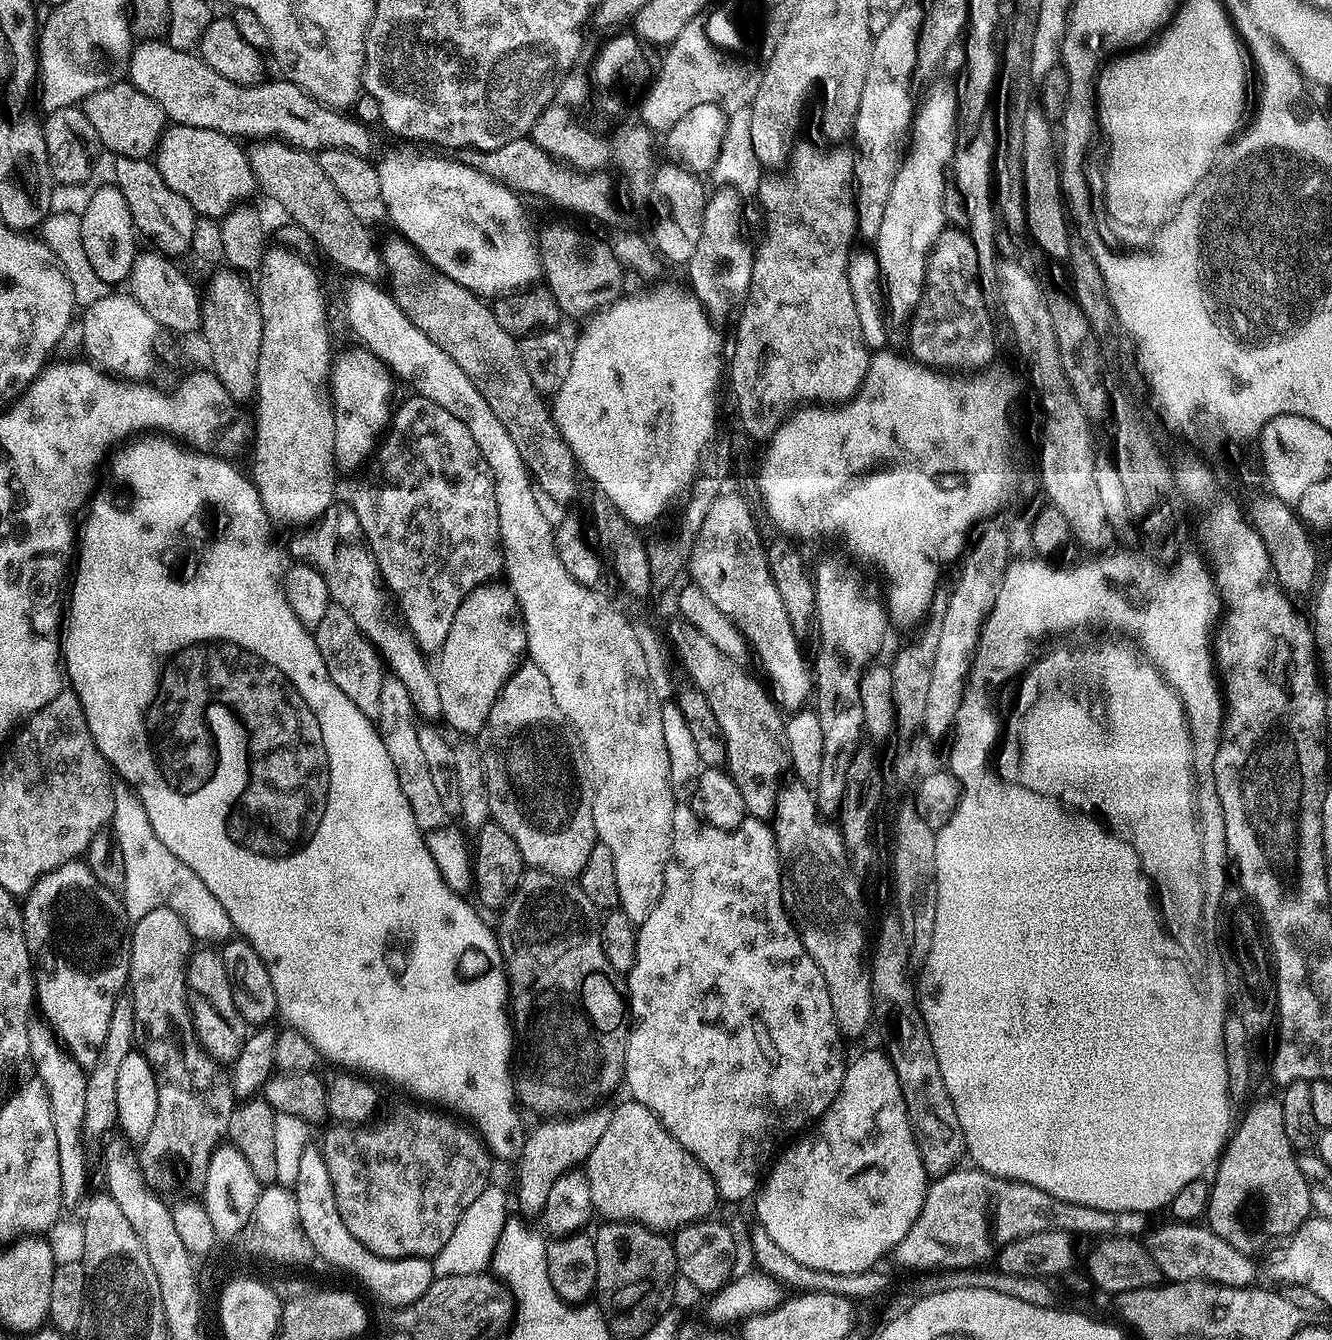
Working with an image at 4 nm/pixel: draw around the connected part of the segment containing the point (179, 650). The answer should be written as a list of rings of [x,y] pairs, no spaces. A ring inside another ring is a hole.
[[[144,434],[131,442],[125,443],[123,447],[116,451],[111,453],[110,463],[107,465],[107,468],[109,467],[108,477],[104,480],[104,489],[101,492],[99,489],[95,493],[94,501],[96,500],[96,505],[93,506],[92,513],[85,518],[84,525],[81,528],[79,525],[78,528],[80,553],[77,556],[75,553],[74,556],[74,575],[71,577],[70,591],[66,596],[66,619],[62,624],[62,639],[60,641],[62,668],[66,673],[67,683],[68,680],[72,683],[69,684],[71,691],[76,693],[78,702],[82,706],[86,726],[90,730],[98,750],[108,759],[109,769],[119,779],[125,780],[127,784],[135,788],[136,795],[139,796],[150,820],[150,826],[162,842],[162,846],[166,846],[166,850],[170,850],[170,854],[174,854],[174,858],[181,860],[190,870],[194,870],[194,874],[198,874],[198,878],[202,878],[202,882],[206,882],[210,894],[214,894],[214,898],[218,898],[218,902],[222,902],[226,914],[230,914],[233,929],[243,939],[247,940],[251,948],[264,960],[264,966],[274,984],[279,1015],[281,1017],[284,1015],[283,1023],[287,1027],[300,1032],[321,1057],[328,1056],[329,1062],[336,1064],[332,1066],[339,1066],[344,1070],[355,1070],[354,1068],[357,1068],[358,1071],[365,1072],[368,1076],[381,1076],[382,1079],[397,1084],[402,1091],[409,1092],[412,1095],[409,1097],[413,1101],[427,1102],[429,1105],[451,1110],[457,1117],[463,1118],[471,1125],[476,1135],[483,1140],[485,1149],[493,1157],[502,1156],[508,1160],[512,1156],[513,1159],[515,1150],[519,1150],[525,1144],[527,1133],[519,1114],[512,1109],[512,1104],[517,1103],[516,1090],[512,1086],[512,1070],[510,1067],[510,1061],[514,1055],[514,1041],[510,1023],[508,973],[504,971],[504,955],[500,953],[500,942],[497,933],[494,931],[493,925],[491,928],[479,916],[481,913],[475,907],[472,909],[464,901],[465,897],[461,893],[455,892],[444,881],[442,873],[435,865],[434,858],[431,857],[431,852],[428,849],[425,837],[422,835],[421,828],[414,822],[410,802],[406,802],[406,794],[402,794],[402,786],[398,786],[398,774],[394,770],[394,762],[390,762],[390,754],[386,754],[386,746],[380,737],[379,727],[374,723],[373,717],[362,714],[362,710],[358,710],[358,706],[354,706],[354,702],[350,702],[350,698],[346,698],[346,694],[342,694],[342,690],[338,690],[338,686],[334,686],[334,682],[326,670],[326,662],[322,662],[322,654],[316,645],[315,635],[295,616],[295,612],[284,593],[280,556],[276,553],[275,546],[272,545],[274,524],[262,506],[262,498],[258,494],[256,485],[245,473],[243,476],[232,465],[235,463],[231,459],[203,450],[193,450],[167,434]]]

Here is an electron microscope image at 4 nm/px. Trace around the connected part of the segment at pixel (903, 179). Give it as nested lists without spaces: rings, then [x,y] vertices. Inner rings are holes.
[[[940,80],[928,93],[924,96],[924,101],[919,101],[918,111],[915,113],[914,121],[910,127],[910,147],[907,149],[906,157],[900,166],[900,173],[894,178],[894,186],[890,190],[890,198],[884,204],[884,213],[882,214],[882,226],[880,227],[880,233],[876,236],[874,241],[874,253],[877,260],[877,266],[879,268],[879,276],[882,281],[883,295],[886,297],[886,312],[893,320],[905,320],[905,322],[911,321],[917,308],[920,306],[921,300],[924,299],[924,285],[925,277],[928,275],[928,257],[932,250],[936,240],[940,237],[941,232],[946,227],[946,221],[943,212],[943,194],[946,191],[946,183],[944,184],[944,176],[949,175],[952,159],[956,153],[956,142],[958,139],[958,117],[960,114],[960,102],[958,99],[958,88],[951,84],[948,80]]]

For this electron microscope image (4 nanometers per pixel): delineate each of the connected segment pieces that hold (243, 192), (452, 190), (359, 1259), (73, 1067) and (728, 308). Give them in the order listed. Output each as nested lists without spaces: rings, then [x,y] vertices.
[[[172,124],[165,129],[157,145],[156,165],[163,181],[182,194],[197,215],[216,220],[233,211],[238,202],[258,188],[248,155],[237,144],[233,137],[212,128]]]
[[[392,152],[376,164],[380,200],[397,228],[399,235],[428,262],[435,271],[466,286],[481,298],[529,287],[542,276],[538,244],[532,240],[528,220],[520,206],[521,197],[505,184],[461,164],[459,159],[447,160],[447,155],[419,156],[416,152]]]
[[[307,1146],[302,1150],[294,1191],[298,1202],[298,1218],[313,1253],[317,1257],[321,1256],[326,1263],[349,1272],[374,1299],[389,1304],[389,1309],[395,1310],[418,1302],[418,1298],[422,1298],[422,1294],[430,1290],[434,1279],[431,1259],[423,1256],[401,1260],[382,1258],[366,1250],[366,1246],[362,1246],[362,1242],[358,1242],[358,1238],[354,1238],[350,1230],[346,1230],[346,1224],[337,1212],[332,1183],[319,1147]]]
[[[36,1029],[27,1034],[29,1059],[36,1066],[37,1079],[41,1080],[51,1100],[51,1116],[54,1122],[55,1136],[58,1138],[59,1174],[62,1176],[61,1189],[65,1201],[76,1200],[84,1192],[84,1174],[86,1158],[82,1154],[80,1139],[84,1125],[84,1081],[79,1065],[64,1051],[59,1041],[51,1041],[51,1046],[38,1045],[40,1036]]]
[[[723,186],[717,187],[715,191],[713,196],[711,193],[704,201],[701,233],[698,234],[698,244],[694,246],[686,271],[692,283],[692,295],[703,305],[709,319],[720,324],[731,314],[734,306],[743,305],[748,295],[754,252],[740,234],[741,193],[735,188]]]

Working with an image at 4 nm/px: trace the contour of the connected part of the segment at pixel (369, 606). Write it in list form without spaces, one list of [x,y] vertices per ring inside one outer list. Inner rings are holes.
[[[351,501],[333,504],[312,525],[297,529],[288,544],[292,559],[311,565],[323,576],[329,599],[346,610],[364,635],[375,645],[389,673],[406,686],[417,715],[426,722],[442,718],[441,695],[435,671],[429,668],[425,653],[400,622],[394,622],[387,612],[390,598],[383,586],[380,570],[372,551],[363,542],[363,532]],[[312,536],[312,540],[308,540]]]

